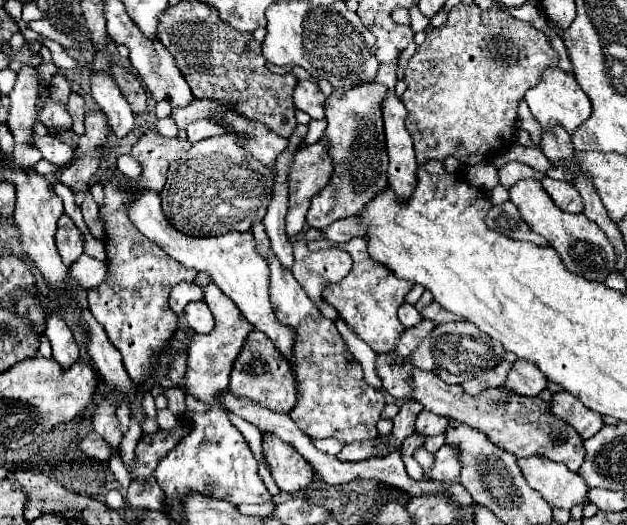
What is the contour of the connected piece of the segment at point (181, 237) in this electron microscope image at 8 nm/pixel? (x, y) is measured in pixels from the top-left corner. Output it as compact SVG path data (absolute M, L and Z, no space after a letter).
M142 190L134 202L128 206L128 216L132 222L142 230L146 238L156 242L170 258L176 262L184 264L186 268L194 270L206 270L212 276L212 282L218 284L218 288L234 300L234 304L240 308L244 318L252 322L254 330L264 332L268 338L274 340L276 348L290 360L292 358L292 330L288 326L280 324L272 312L272 304L268 298L268 260L256 250L256 240L252 232L228 232L222 236L204 236L204 238L194 238L188 234L178 232L164 216L162 206L160 206L160 194L154 190Z

